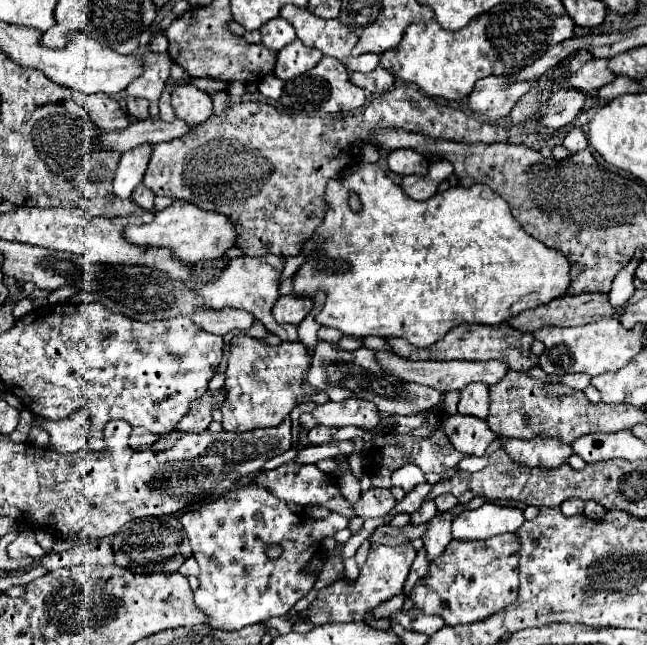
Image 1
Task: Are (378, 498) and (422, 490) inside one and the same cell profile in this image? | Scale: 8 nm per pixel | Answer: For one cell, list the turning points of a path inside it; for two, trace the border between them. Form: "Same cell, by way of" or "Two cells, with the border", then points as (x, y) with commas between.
Two cells, with the border (381, 522), (384, 519), (384, 517), (386, 517), (389, 514), (389, 512), (396, 506), (397, 501)

